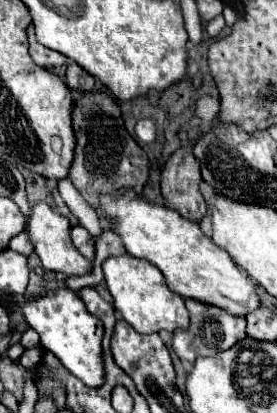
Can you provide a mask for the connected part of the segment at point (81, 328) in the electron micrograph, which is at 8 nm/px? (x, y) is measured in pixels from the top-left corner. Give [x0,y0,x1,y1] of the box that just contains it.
[24,289,104,387]

